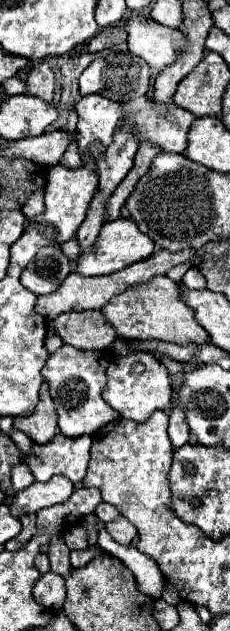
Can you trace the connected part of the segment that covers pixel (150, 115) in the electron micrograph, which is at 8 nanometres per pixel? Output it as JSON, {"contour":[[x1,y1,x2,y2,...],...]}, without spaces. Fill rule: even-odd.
{"contour":[[140,96,130,100,124,106,122,118,134,120,134,134,136,138,156,142,164,152,184,152,188,142,188,132,196,116,188,110,178,108,176,104,170,106,156,106,154,100,148,96]]}

